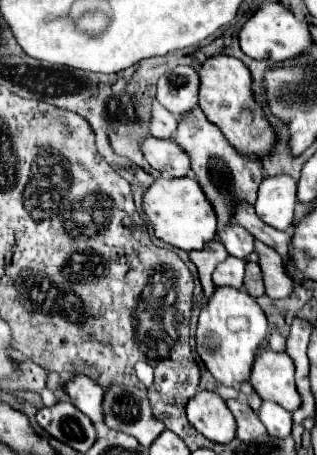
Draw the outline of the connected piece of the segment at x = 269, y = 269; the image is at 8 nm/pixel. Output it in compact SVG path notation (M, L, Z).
M255 240L255 252L259 252L259 264L263 270L263 278L265 278L265 294L271 298L287 298L295 284L291 280L291 276L285 270L285 264L281 260L281 256L277 252L273 252L273 248L261 244Z

